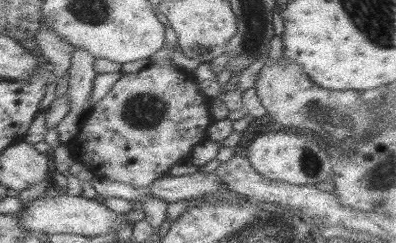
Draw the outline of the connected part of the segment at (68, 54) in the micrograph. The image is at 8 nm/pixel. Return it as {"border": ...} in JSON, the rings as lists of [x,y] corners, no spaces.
{"border":[[[44,18],[40,24],[40,30],[35,36],[38,50],[41,51],[41,56],[54,66],[54,76],[61,78],[72,66],[74,46],[57,36],[54,31],[50,31],[44,23]]]}

